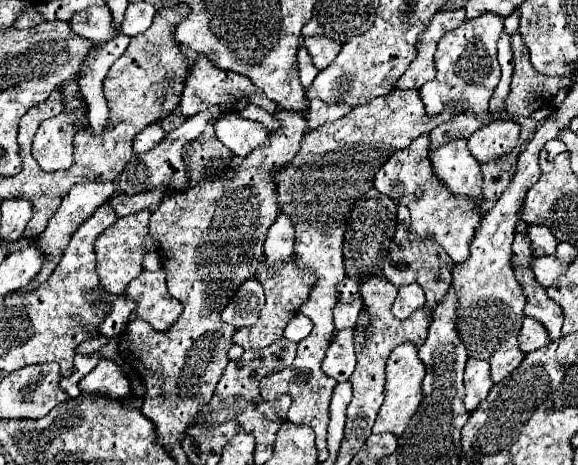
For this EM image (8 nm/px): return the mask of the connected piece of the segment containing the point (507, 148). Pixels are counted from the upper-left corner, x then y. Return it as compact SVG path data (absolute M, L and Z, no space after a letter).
M490 121L468 139L470 153L486 163L508 155L518 141L520 125L514 121Z

